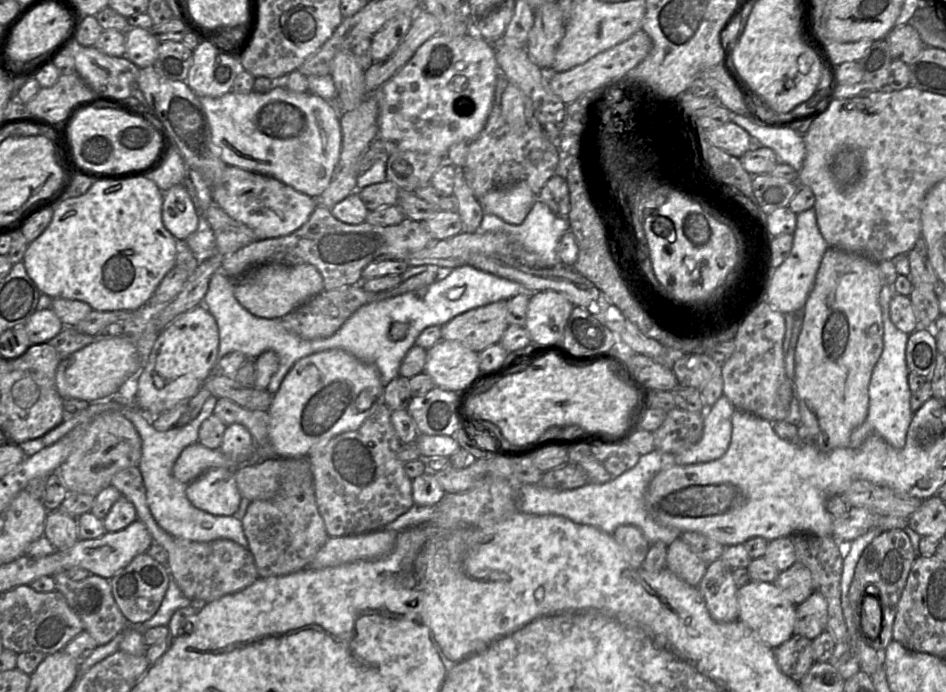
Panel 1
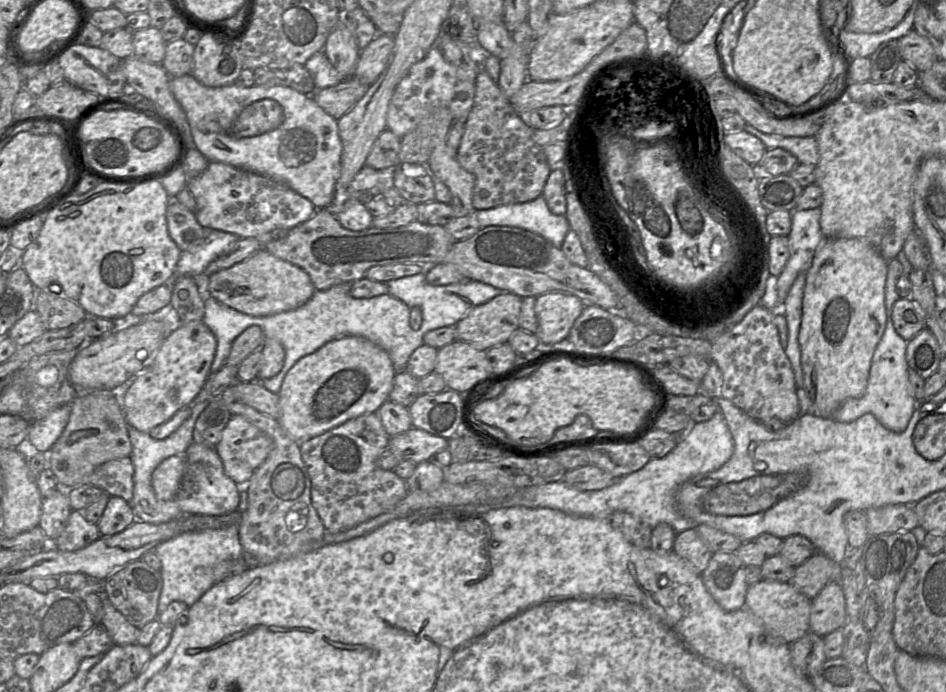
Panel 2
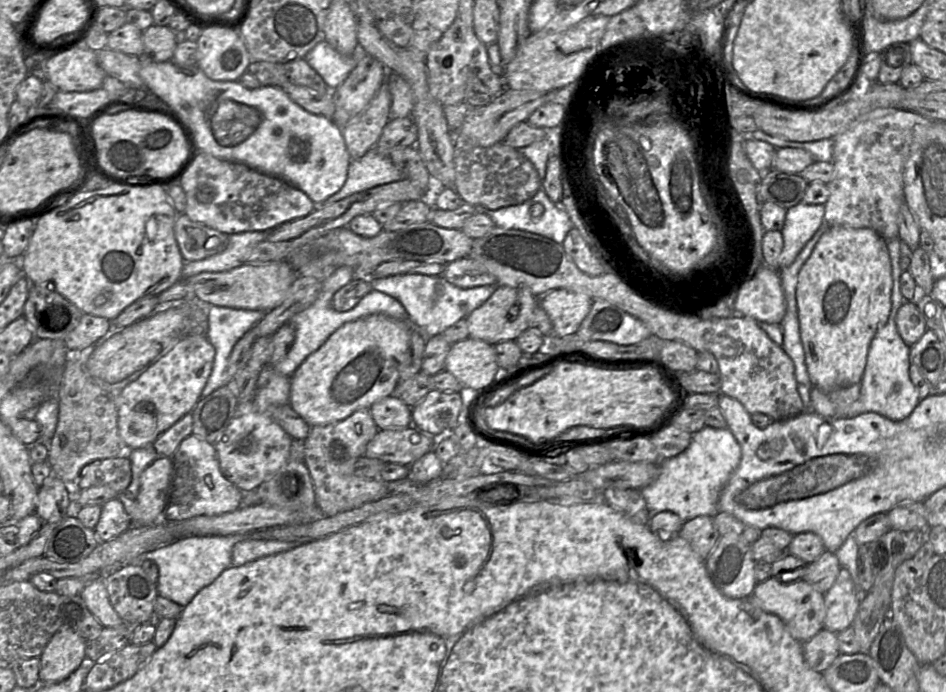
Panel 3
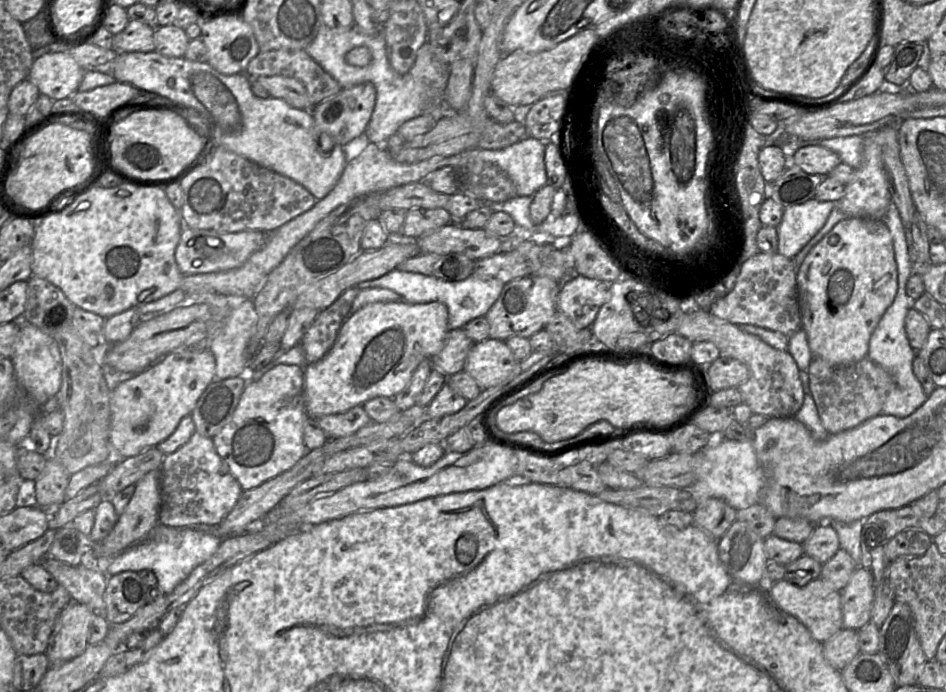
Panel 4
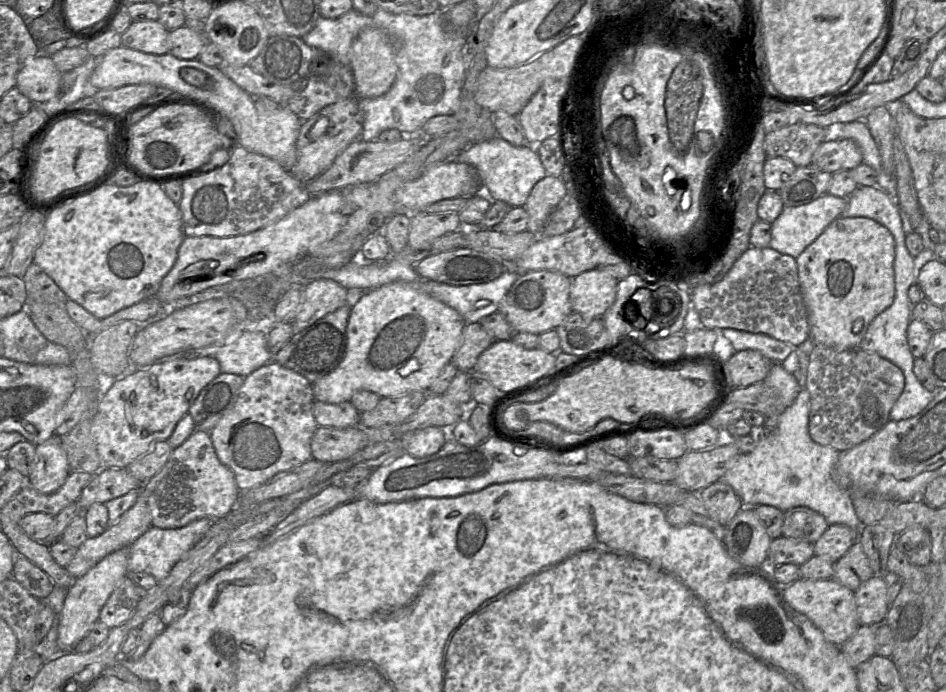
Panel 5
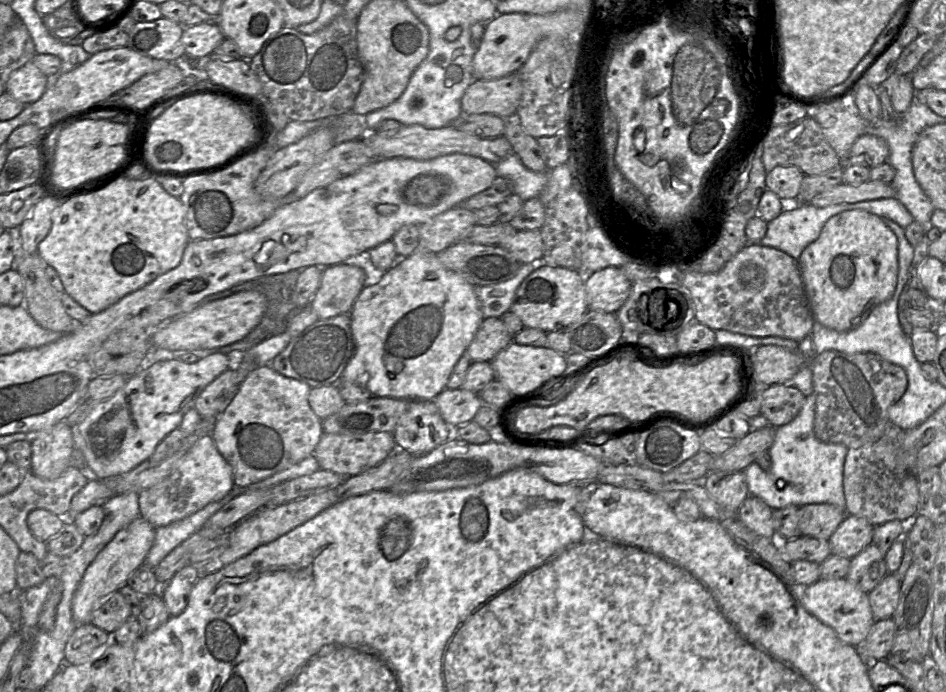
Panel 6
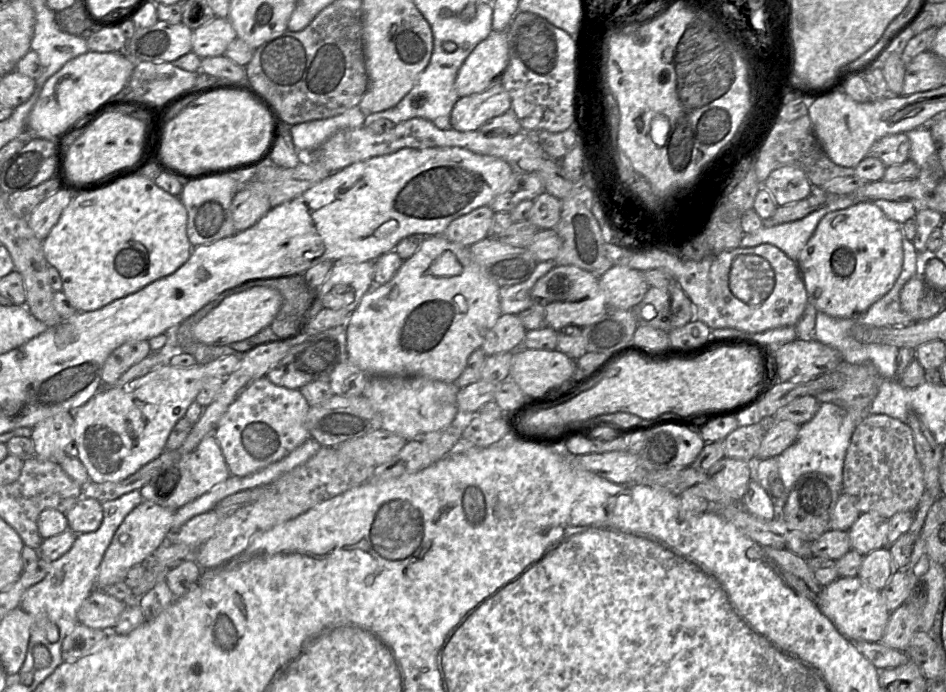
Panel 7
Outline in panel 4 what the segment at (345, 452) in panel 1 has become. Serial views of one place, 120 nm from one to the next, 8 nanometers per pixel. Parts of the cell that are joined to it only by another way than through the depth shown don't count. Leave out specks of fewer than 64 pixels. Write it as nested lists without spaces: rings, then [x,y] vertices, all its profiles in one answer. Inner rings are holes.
[[[354,406],[340,414],[325,415],[316,419],[328,439],[349,436],[371,422],[362,406]]]

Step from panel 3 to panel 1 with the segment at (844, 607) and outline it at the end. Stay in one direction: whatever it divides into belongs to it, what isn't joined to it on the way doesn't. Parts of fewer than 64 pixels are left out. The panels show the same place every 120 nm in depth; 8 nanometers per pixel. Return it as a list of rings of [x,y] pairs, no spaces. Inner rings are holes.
[[[814,591],[804,602],[796,605],[794,634],[810,640],[826,629],[828,603],[819,591]]]

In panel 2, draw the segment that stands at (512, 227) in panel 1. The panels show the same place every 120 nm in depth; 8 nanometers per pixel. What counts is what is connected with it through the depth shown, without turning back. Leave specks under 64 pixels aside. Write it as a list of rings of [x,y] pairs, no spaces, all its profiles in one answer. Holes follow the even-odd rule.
[[[542,195],[525,203],[475,210],[474,214],[481,228],[494,225],[521,228],[542,236],[557,248],[562,247],[570,230],[565,215],[553,214]]]

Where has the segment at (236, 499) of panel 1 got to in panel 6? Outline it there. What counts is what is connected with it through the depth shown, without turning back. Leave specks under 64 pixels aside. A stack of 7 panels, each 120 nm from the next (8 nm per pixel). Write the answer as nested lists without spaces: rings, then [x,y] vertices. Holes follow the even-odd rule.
[[[204,434],[177,462],[165,479],[149,489],[139,492],[140,516],[155,528],[166,526],[196,513],[211,502],[221,500],[233,488],[234,480],[231,466],[217,450],[211,434]]]

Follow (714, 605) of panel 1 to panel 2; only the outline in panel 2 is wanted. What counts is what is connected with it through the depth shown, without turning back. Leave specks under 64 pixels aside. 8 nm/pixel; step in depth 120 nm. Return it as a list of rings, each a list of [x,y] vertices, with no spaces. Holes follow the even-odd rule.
[[[716,552],[701,573],[707,591],[724,611],[745,608],[745,567],[734,552]]]

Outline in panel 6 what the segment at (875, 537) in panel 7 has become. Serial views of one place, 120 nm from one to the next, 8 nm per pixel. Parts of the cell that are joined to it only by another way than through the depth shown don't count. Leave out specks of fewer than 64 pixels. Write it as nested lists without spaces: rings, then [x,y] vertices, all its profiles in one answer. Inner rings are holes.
[[[847,514],[828,539],[831,554],[853,558],[872,544],[874,526],[864,517]]]

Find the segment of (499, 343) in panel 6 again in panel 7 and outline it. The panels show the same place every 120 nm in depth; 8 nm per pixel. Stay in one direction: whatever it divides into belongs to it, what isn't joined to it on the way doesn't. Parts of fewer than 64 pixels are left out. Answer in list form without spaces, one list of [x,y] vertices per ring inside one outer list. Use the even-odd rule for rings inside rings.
[[[502,314],[487,332],[480,349],[486,356],[513,352],[522,347],[527,330],[515,314]]]

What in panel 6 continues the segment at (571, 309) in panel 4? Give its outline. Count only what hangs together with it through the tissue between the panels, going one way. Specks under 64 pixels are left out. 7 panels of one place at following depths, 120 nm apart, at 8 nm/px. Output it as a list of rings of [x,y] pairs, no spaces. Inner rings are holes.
[[[606,267],[585,274],[584,285],[589,310],[616,313],[628,299],[632,282],[620,268]]]

